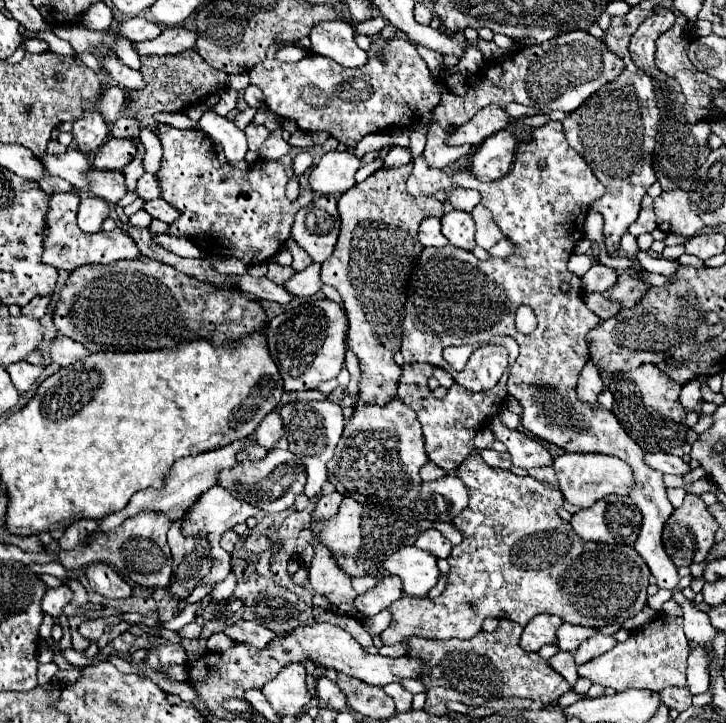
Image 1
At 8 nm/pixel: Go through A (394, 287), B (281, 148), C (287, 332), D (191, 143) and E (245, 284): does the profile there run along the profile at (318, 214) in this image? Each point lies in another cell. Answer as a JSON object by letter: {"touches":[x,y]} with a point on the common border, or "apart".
{"A":{"touches":[338,232]},"B":"apart","C":"apart","D":{"touches":[296,213]},"E":"apart"}

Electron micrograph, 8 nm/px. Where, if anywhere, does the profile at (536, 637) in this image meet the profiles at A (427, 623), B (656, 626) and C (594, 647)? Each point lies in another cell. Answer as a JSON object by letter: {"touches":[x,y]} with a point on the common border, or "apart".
{"A":{"touches":[545,613]},"B":"apart","C":"apart"}

